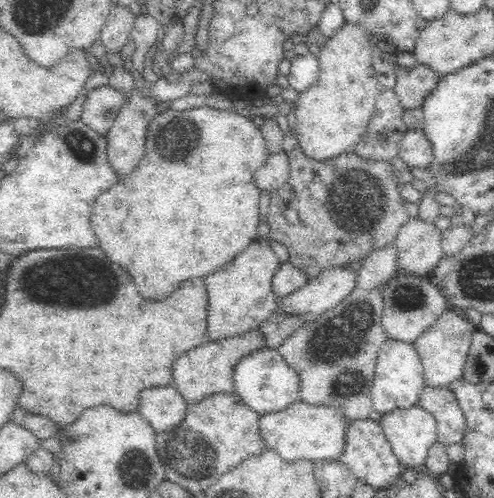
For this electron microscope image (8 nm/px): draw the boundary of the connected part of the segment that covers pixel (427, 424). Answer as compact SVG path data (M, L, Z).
M414 403L408 408L397 408L383 414L380 424L386 431L386 437L392 443L394 453L401 461L402 466L419 469L426 463L432 445L438 441L438 421L434 414L420 403Z

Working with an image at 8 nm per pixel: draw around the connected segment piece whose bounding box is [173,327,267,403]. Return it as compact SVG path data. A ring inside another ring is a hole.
M260 327L246 332L228 335L220 339L208 339L204 344L188 350L174 362L174 381L189 403L201 401L205 396L218 391L236 391L234 372L242 358L266 348L266 335Z

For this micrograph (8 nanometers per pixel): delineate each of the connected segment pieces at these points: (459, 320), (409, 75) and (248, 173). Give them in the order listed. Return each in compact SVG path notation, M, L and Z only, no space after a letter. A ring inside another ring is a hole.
M449 307L430 328L427 328L414 341L424 365L426 385L449 385L450 381L463 376L466 372L466 364L468 364L472 338L477 330L478 326L470 322L463 311Z
M420 61L412 68L398 67L394 87L406 109L418 109L424 106L426 98L436 90L443 78L442 73Z
M219 100L188 110L172 107L150 124L146 156L138 168L98 196L92 228L100 246L112 260L132 272L146 298L162 300L188 278L205 277L258 237L261 190L254 176L270 155L260 127Z

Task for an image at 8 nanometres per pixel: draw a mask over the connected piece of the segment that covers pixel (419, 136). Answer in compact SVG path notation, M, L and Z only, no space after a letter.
M412 129L402 140L400 157L410 168L428 170L436 160L436 149L426 131Z

